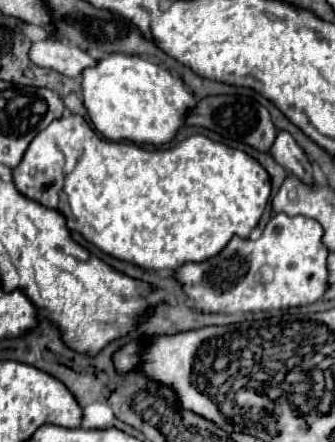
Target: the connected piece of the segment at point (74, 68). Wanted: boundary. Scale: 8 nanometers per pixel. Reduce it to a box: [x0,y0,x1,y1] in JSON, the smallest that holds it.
[30,39,98,77]

